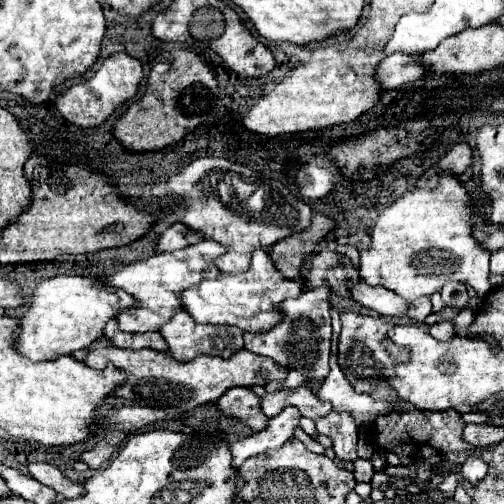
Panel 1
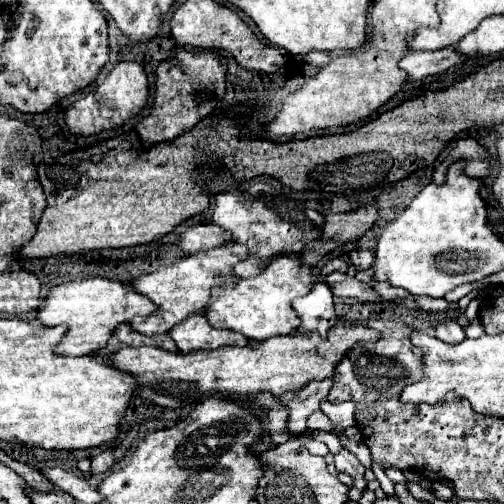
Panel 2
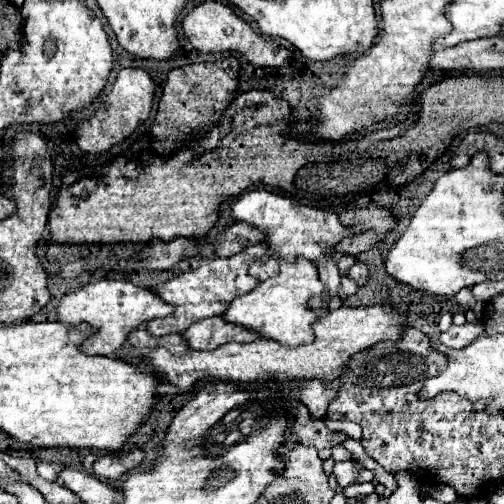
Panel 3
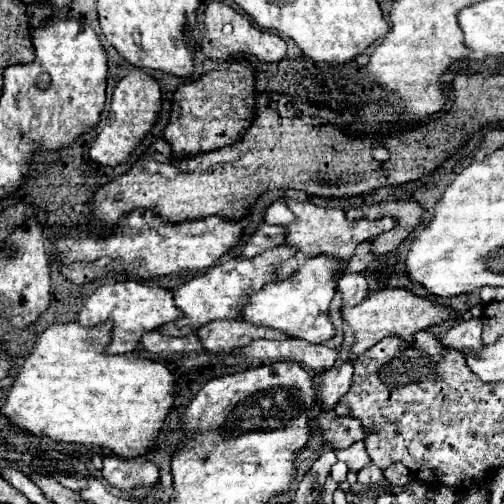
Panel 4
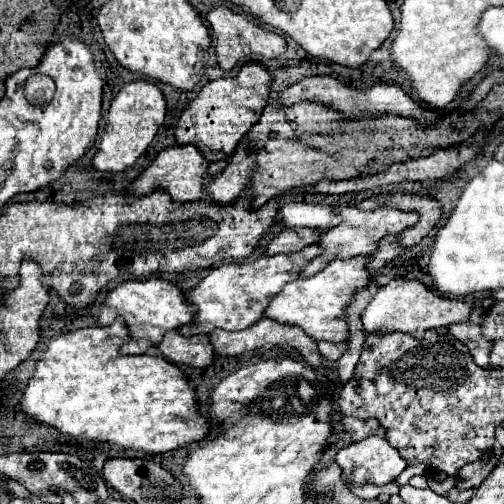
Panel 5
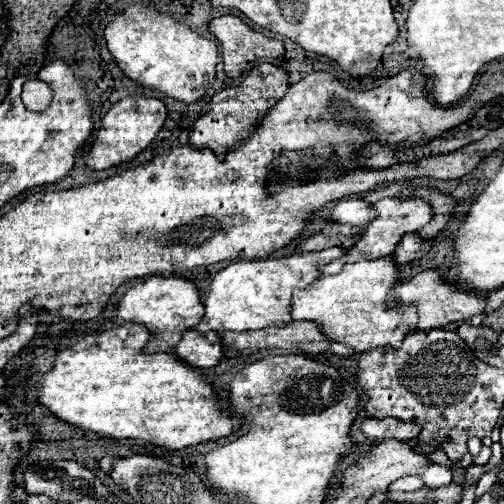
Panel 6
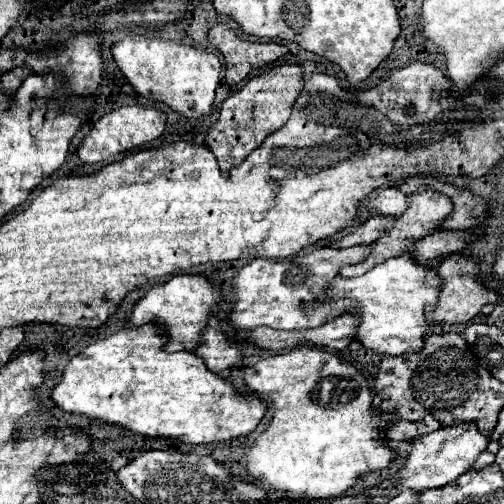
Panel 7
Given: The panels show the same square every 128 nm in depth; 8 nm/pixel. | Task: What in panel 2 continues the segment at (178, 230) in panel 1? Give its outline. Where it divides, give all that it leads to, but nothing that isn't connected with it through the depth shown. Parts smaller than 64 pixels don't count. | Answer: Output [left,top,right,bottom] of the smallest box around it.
[178,224,230,254]

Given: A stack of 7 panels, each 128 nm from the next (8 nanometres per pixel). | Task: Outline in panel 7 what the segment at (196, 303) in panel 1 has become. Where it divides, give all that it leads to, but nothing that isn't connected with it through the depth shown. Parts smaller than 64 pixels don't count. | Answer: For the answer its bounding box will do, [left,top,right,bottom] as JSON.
[328,252,442,356]

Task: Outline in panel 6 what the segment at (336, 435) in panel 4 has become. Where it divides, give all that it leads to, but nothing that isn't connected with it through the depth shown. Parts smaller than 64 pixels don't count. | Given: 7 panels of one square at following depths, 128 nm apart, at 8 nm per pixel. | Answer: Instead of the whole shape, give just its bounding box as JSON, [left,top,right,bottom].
[362,418,418,440]

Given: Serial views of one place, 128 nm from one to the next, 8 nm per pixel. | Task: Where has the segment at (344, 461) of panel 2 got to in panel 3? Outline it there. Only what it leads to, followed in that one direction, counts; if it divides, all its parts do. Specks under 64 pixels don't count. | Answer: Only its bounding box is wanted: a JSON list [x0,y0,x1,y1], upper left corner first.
[334,460,374,486]

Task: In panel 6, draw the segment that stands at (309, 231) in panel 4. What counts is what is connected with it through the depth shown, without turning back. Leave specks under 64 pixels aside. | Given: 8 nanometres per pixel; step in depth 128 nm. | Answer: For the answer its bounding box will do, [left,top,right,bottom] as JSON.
[320,198,432,274]

